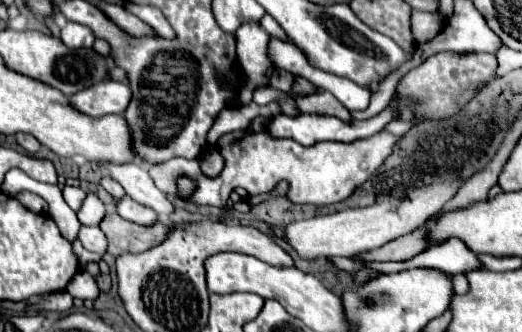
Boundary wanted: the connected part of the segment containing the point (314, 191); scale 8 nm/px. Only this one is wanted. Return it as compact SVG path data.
M233 131L223 137L219 137L219 151L225 157L225 169L219 177L209 179L201 173L197 159L187 160L182 157L173 158L173 161L149 167L149 175L153 177L155 185L161 187L167 195L177 193L177 187L173 183L173 177L177 175L189 175L197 181L197 191L193 193L191 203L196 205L209 205L219 209L229 210L227 199L229 193L237 187L244 188L251 196L267 193L275 189L281 181L289 183L285 199L293 203L311 203L311 205L331 205L339 203L351 193L363 185L371 175L379 171L379 167L385 163L385 159L391 155L393 147L399 143L401 137L379 131L367 139L357 139L351 143L339 143L339 141L319 141L311 147L303 147L295 143L293 139L273 139L265 131L253 133L253 131Z

